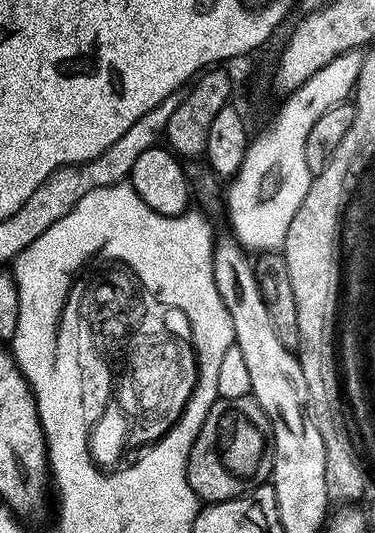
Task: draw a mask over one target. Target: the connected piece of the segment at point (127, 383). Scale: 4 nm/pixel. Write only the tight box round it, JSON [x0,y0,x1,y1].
[118,332,196,444]

